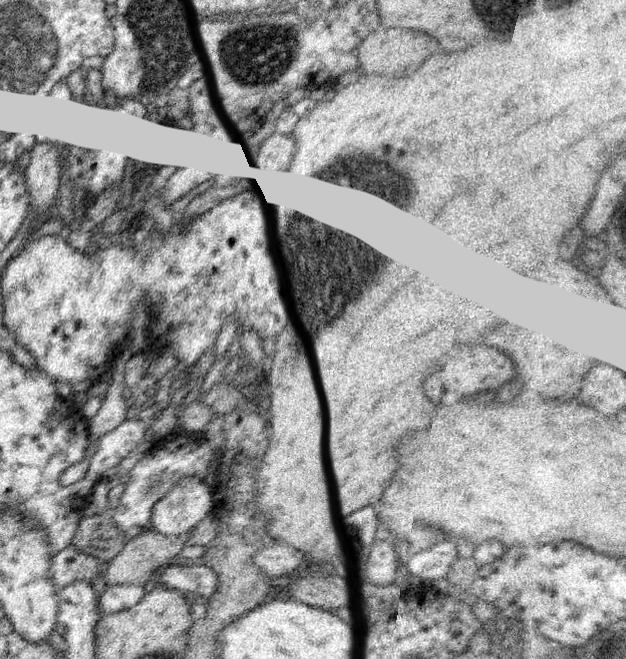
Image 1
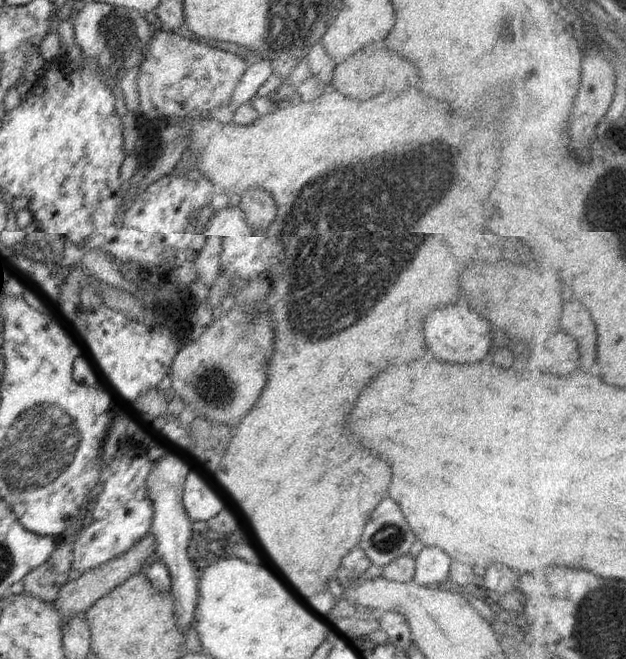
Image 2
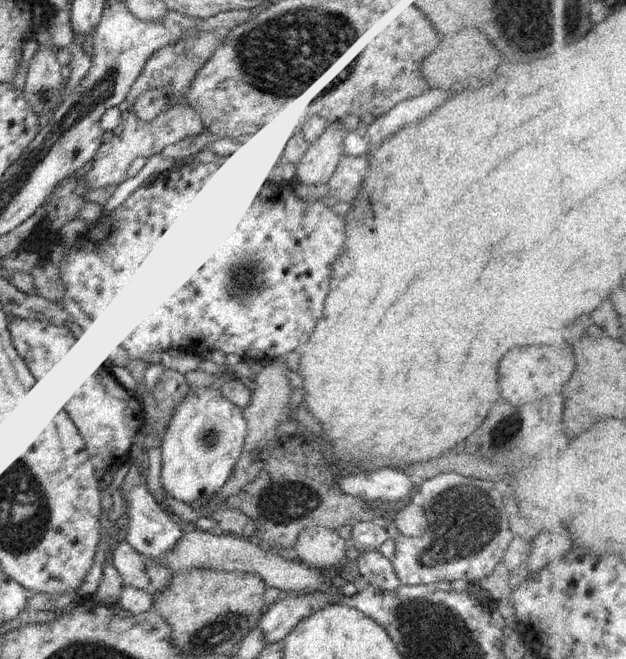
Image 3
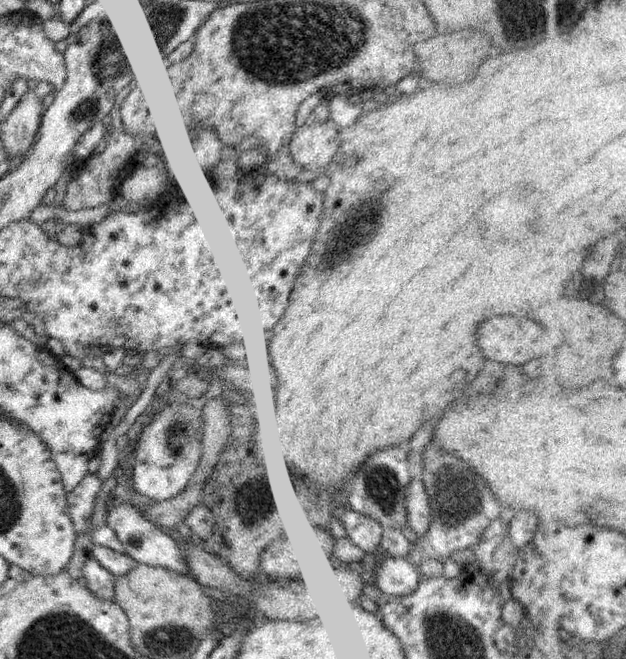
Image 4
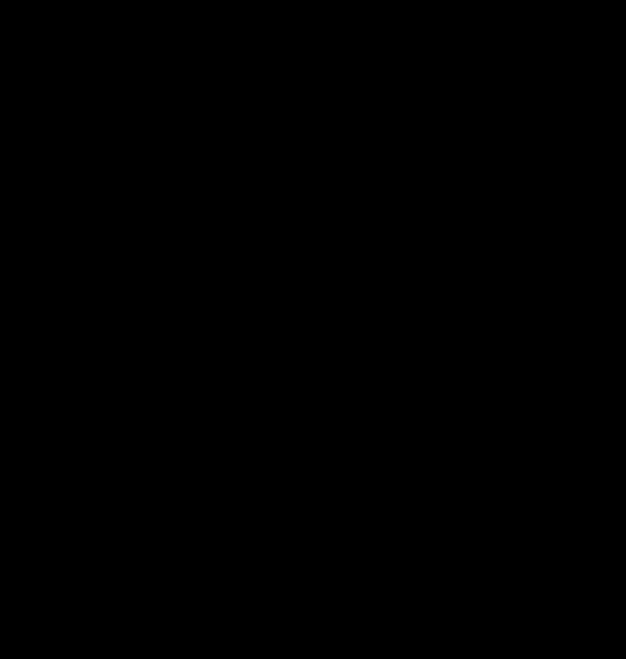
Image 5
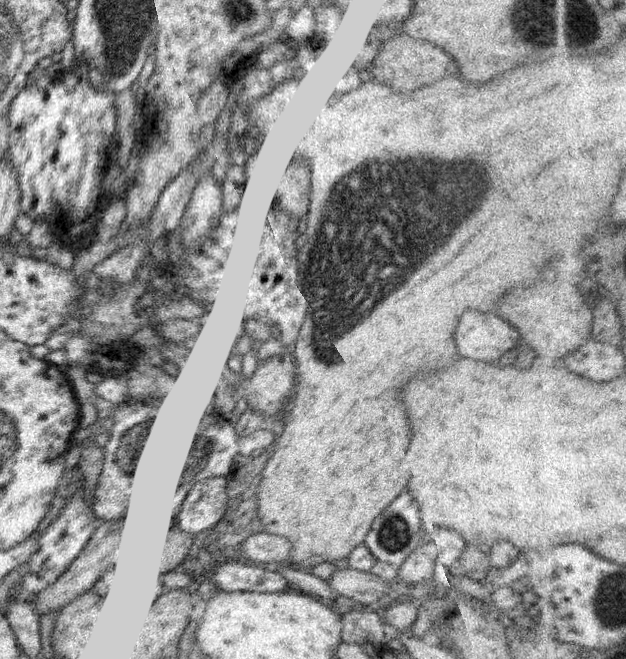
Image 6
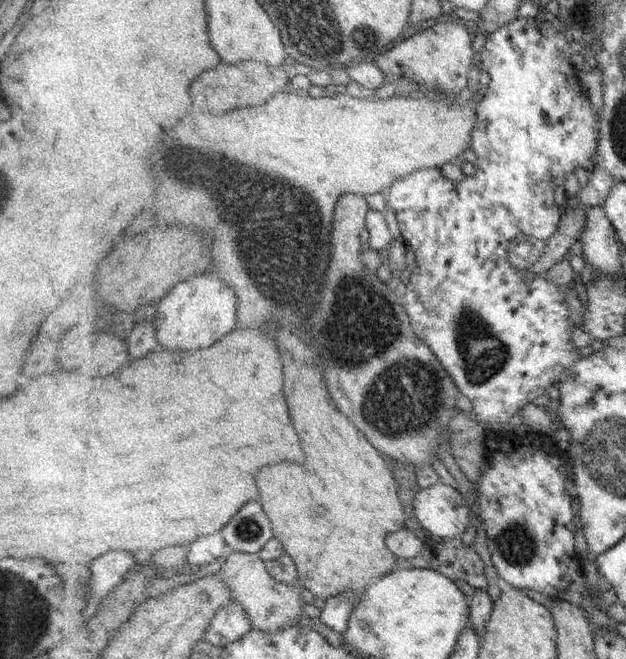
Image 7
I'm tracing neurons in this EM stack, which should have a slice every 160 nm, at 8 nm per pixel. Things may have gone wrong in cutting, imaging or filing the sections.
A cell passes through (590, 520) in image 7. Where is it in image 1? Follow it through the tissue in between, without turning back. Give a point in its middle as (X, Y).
(13, 443)

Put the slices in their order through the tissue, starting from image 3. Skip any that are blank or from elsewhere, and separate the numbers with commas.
3, 4, 1, 6, 2, 7

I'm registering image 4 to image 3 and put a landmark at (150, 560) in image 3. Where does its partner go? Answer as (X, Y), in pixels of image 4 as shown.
(122, 548)

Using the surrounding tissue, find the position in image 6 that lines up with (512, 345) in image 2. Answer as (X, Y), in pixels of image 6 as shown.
(526, 341)

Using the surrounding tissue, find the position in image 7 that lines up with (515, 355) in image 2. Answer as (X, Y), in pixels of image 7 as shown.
(108, 356)

